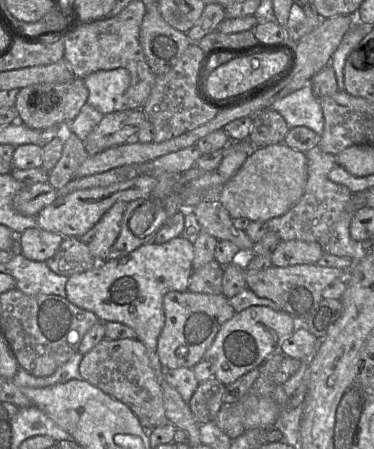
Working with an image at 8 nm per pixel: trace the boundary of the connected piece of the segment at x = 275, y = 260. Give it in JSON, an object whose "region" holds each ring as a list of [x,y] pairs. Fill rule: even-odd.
{"region":[[[281,241],[271,253],[272,265],[287,267],[291,265],[315,264],[323,253],[324,250],[318,241]]]}

